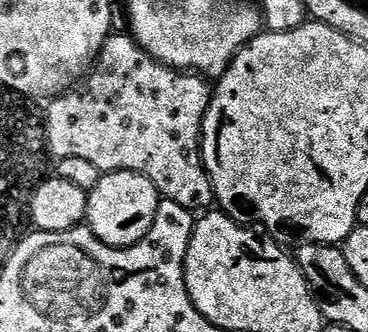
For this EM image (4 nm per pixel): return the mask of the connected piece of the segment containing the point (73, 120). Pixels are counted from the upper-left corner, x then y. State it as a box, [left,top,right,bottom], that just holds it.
[42,35,216,214]

